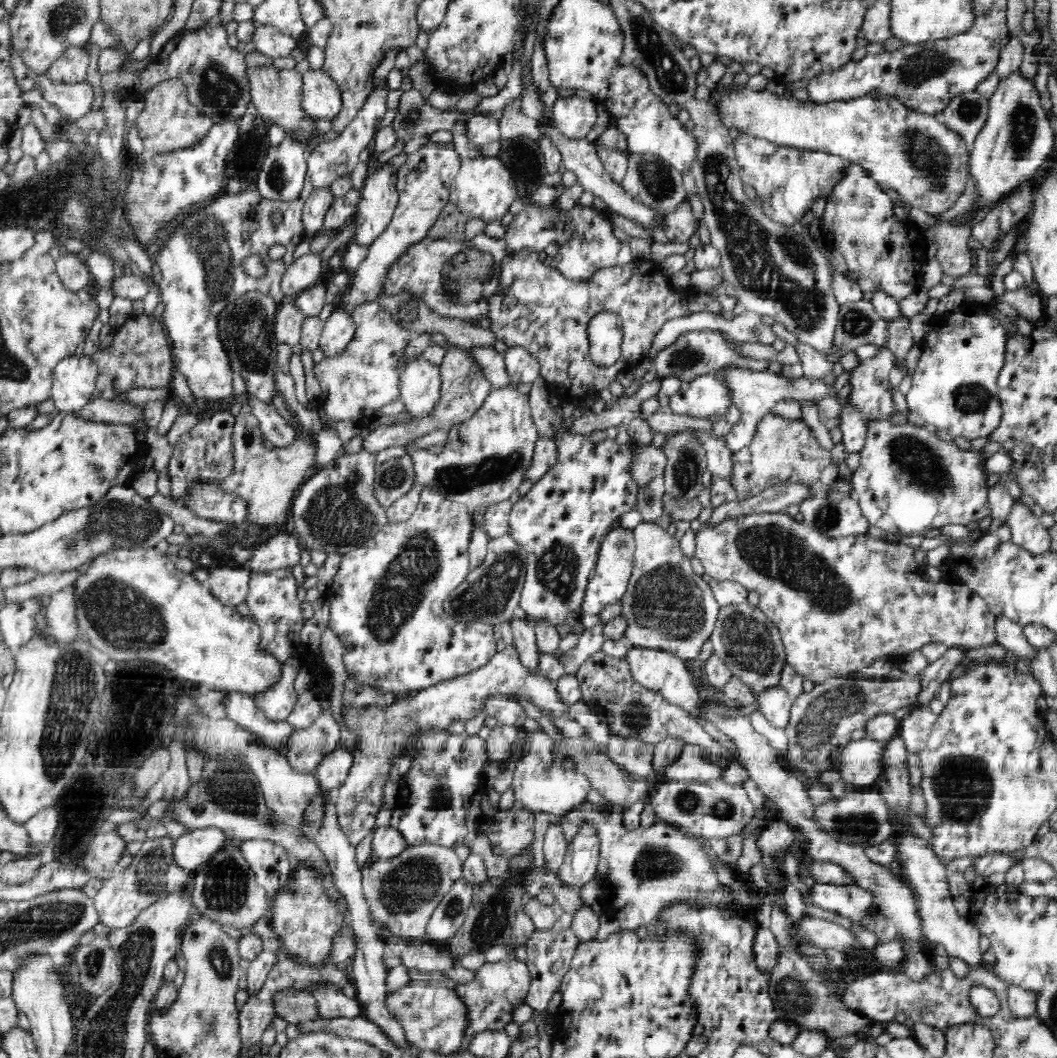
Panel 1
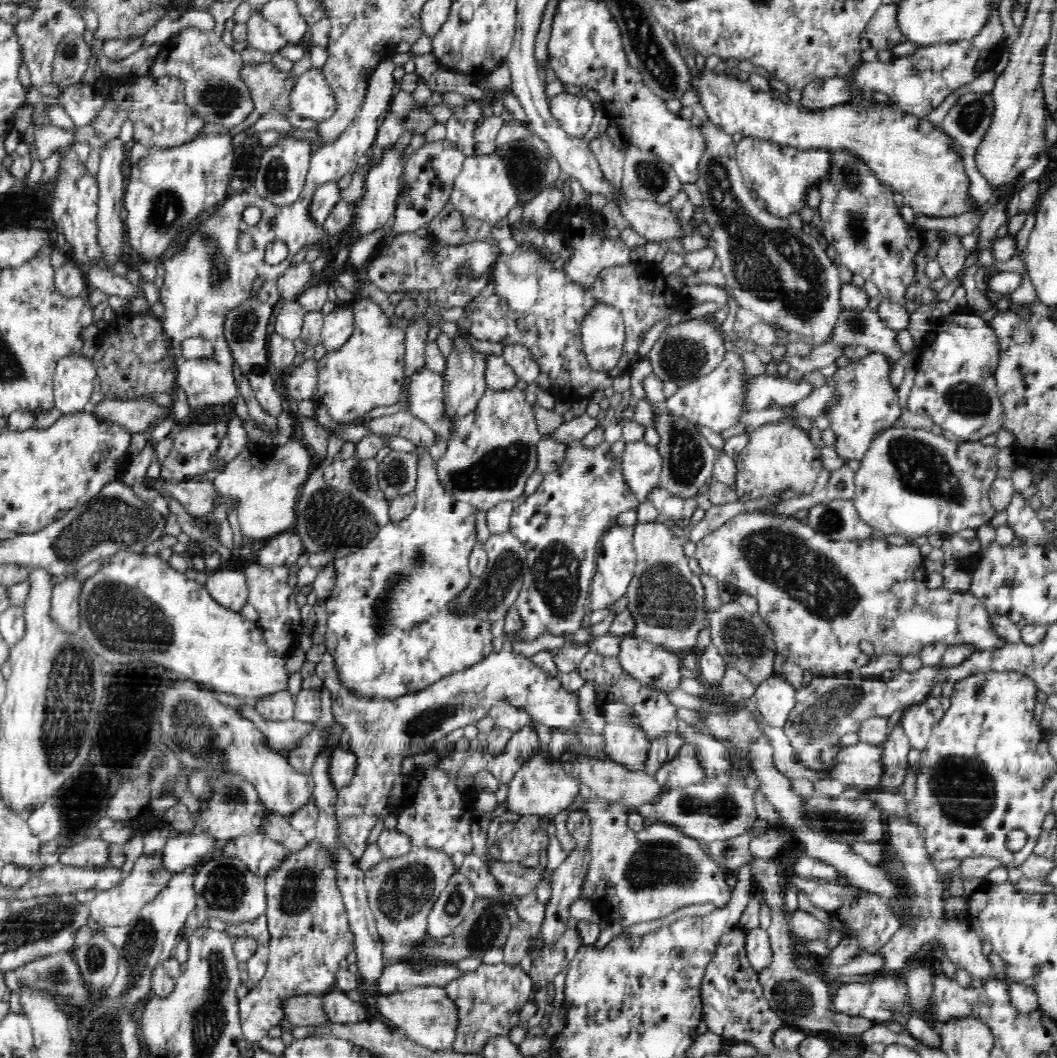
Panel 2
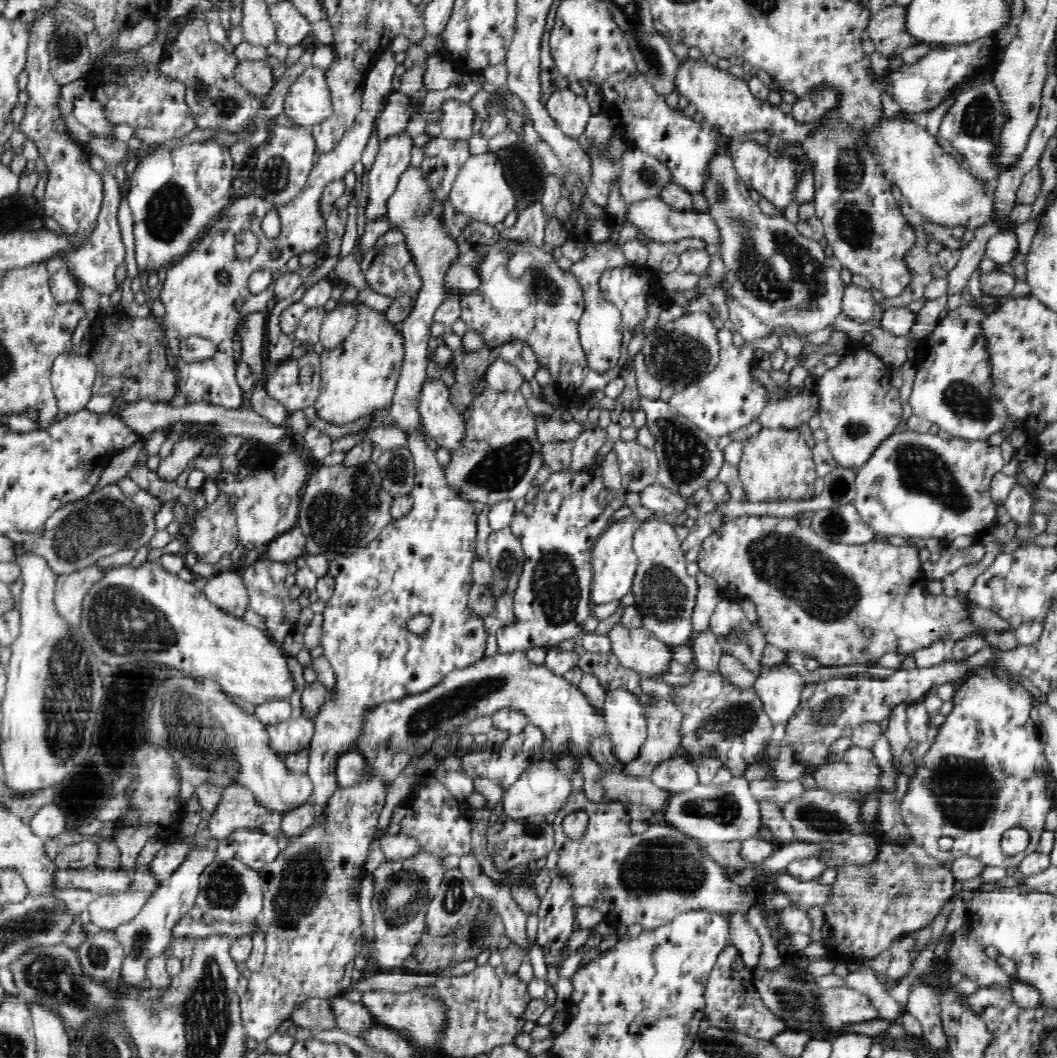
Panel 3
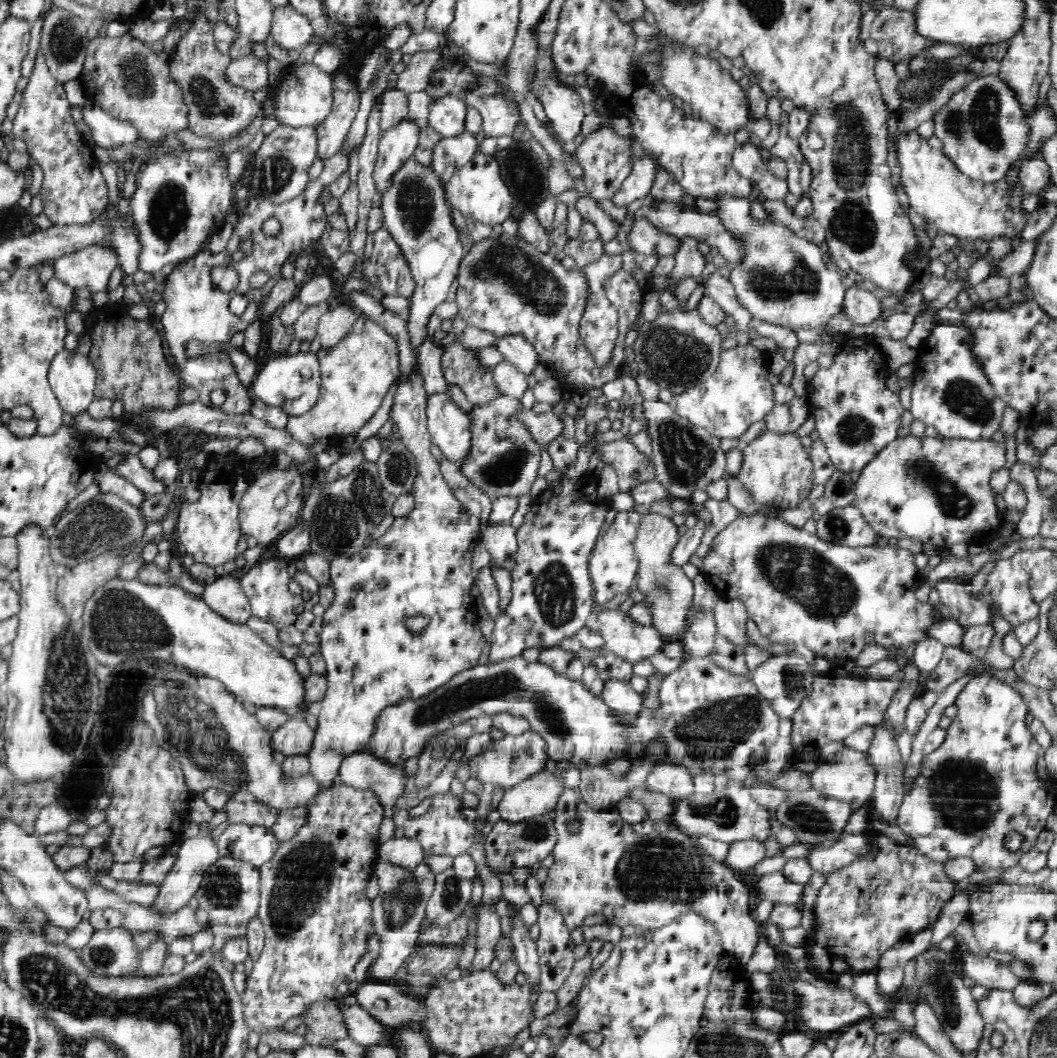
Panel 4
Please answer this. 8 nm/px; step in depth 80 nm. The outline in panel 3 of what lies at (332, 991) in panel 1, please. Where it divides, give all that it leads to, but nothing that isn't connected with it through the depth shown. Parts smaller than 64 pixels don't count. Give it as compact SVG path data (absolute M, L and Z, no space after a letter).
M343 992L330 999L330 1007L334 1011L336 1026L354 1037L362 1037L366 1030L378 1023L361 1001L345 999Z

